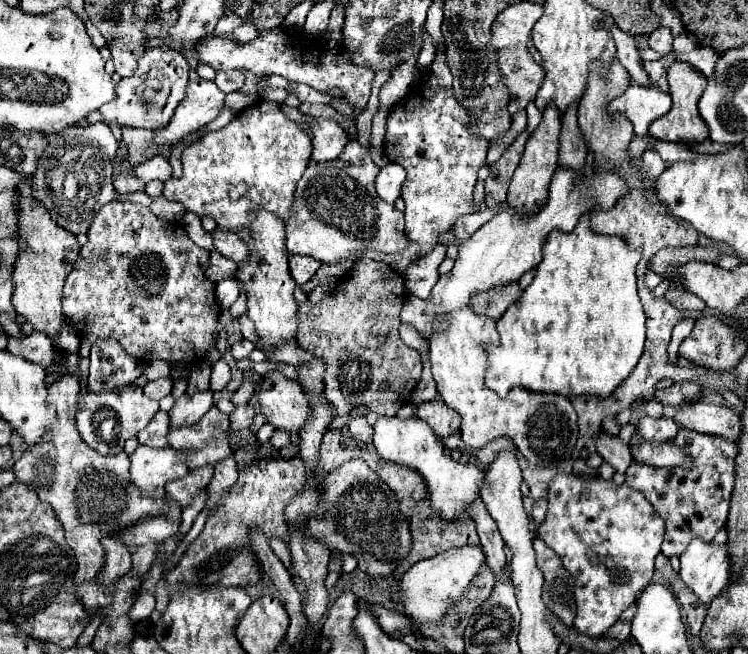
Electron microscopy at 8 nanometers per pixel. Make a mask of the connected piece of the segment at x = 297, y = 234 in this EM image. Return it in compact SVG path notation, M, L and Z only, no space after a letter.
M349 142L339 158L329 162L311 162L297 182L295 200L291 206L291 216L285 222L285 246L289 254L305 254L313 256L319 262L337 264L347 258L351 252L359 252L363 248L373 248L379 252L403 252L407 246L405 220L403 214L393 206L383 202L375 194L375 176L379 174L379 166L371 160L367 148L359 142Z

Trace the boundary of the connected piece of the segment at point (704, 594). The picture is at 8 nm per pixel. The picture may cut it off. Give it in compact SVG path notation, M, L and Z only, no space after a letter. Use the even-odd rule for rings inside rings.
M701 538L691 540L689 548L681 556L679 574L699 600L709 604L731 580L731 556L727 542L715 544L703 542Z

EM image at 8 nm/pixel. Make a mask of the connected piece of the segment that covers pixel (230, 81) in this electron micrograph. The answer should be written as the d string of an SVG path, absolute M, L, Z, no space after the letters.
M227 70L227 72L217 72L215 84L219 86L219 90L223 90L225 94L231 92L239 92L245 84L245 74L239 70Z

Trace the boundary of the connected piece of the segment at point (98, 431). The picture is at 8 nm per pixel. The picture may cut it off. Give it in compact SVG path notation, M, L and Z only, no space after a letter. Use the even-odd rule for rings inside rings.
M127 384L127 386L121 386L121 392L111 392L111 394L85 392L83 400L77 402L75 420L77 420L77 430L81 438L99 454L109 456L109 454L119 454L123 450L125 440L137 436L137 432L151 422L157 410L159 410L159 404L149 396L145 396L143 388ZM99 412L103 414L105 420L97 420Z

